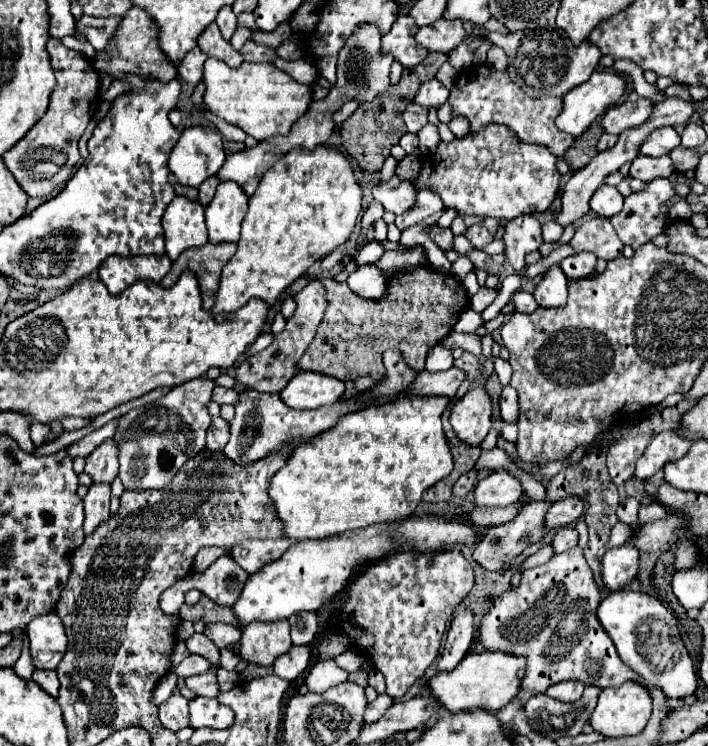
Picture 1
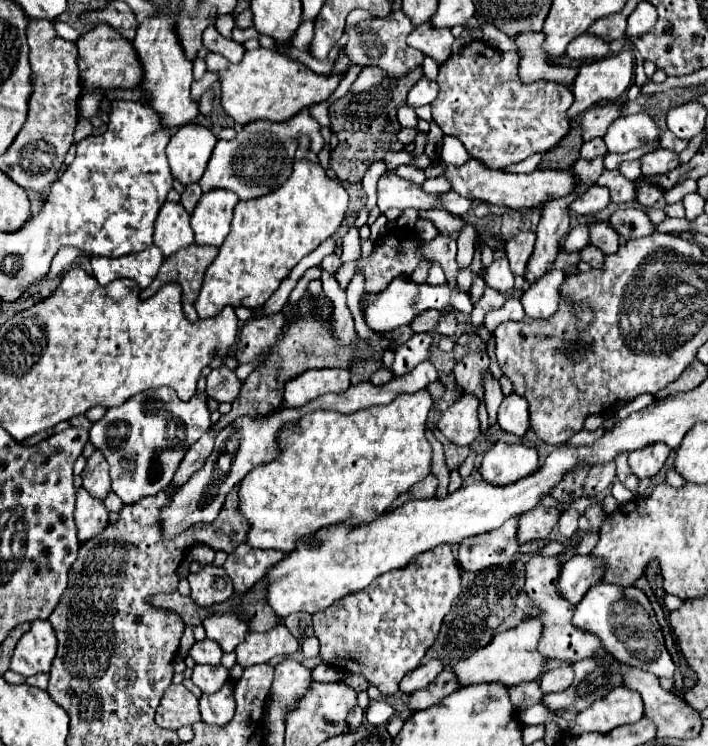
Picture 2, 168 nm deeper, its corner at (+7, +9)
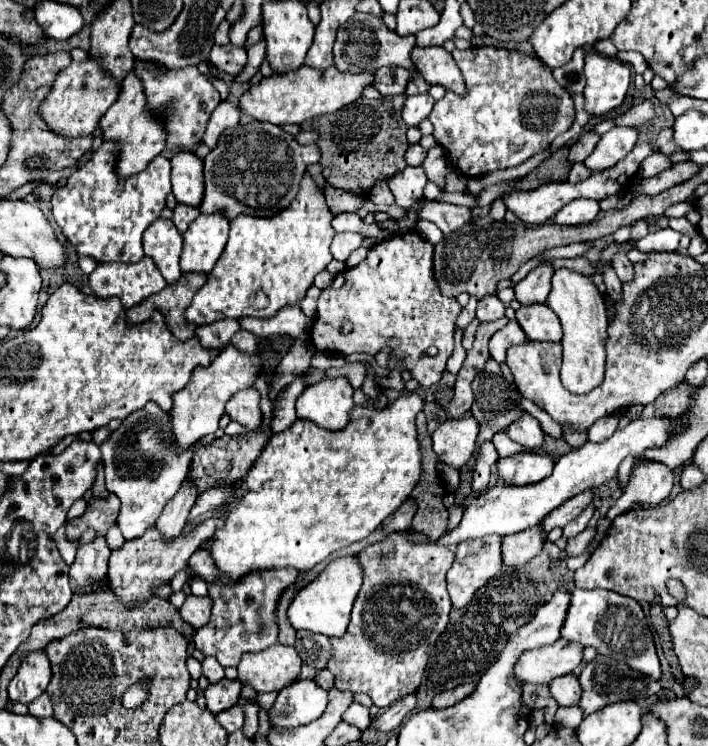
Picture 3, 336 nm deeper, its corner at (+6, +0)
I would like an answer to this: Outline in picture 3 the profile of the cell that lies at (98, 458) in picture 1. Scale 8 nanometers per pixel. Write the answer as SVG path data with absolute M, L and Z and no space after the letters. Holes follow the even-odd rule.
M108 494L106 498L94 496L86 506L84 516L80 516L78 520L72 520L72 526L66 528L68 540L80 538L82 530L88 526L92 526L98 534L106 534L106 530L116 522L118 510L120 510L118 496L112 496L112 494ZM74 530L78 530L78 532L74 532Z

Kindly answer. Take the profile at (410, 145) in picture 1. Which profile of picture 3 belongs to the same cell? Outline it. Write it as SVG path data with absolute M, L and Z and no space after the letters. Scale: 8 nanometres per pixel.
M410 144L406 150L406 162L408 166L420 166L426 156L426 150L420 144Z

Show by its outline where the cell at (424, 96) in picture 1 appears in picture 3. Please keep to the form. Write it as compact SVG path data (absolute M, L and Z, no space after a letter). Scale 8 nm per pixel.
M430 94L408 96L402 110L402 118L406 126L418 126L424 118L428 118L428 114L432 112L432 106L434 106L434 98Z

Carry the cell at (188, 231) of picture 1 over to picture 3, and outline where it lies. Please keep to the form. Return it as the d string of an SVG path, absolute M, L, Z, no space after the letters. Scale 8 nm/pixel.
M158 218L144 232L144 254L154 260L158 270L162 272L168 284L176 282L182 276L180 270L180 254L182 254L182 234L174 228L172 220Z

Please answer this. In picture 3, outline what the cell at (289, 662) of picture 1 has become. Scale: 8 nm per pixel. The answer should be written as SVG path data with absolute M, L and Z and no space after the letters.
M296 680L278 692L270 708L270 724L278 730L292 730L316 720L328 704L326 690L314 680Z

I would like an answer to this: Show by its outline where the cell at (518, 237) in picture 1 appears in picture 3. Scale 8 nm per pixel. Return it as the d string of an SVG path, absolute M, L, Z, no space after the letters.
M494 294L494 296L484 296L480 302L478 302L478 310L476 310L476 318L480 322L490 322L490 320L496 320L500 316L504 316L504 302Z

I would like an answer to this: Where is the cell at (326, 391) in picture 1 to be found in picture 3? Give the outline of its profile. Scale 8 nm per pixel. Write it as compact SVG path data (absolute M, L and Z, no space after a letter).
M346 376L324 378L298 396L296 414L322 428L340 430L348 424L348 414L354 406L352 392L354 388Z

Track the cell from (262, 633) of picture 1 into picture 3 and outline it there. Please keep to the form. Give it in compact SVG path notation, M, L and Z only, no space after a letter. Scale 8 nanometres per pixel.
M274 644L274 648L266 648L256 654L246 652L238 664L238 680L258 692L278 692L296 680L300 666L302 660L298 660L294 646Z

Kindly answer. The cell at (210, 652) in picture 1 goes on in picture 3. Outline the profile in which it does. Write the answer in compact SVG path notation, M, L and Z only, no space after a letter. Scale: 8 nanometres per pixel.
M206 656L202 660L202 674L214 684L214 682L224 678L224 668L218 664L218 660L214 660L212 656Z

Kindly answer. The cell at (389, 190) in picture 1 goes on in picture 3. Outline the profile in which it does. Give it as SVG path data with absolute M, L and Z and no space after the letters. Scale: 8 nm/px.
M416 200L418 206L418 218L434 222L444 234L456 232L460 226L472 220L472 212L466 206L456 206L448 202L436 202L436 200Z

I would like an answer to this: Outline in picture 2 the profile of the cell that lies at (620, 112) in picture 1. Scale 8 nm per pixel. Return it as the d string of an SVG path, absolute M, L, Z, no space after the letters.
M605 103L591 107L583 119L581 119L581 137L583 141L591 141L595 137L603 137L607 133L607 127L621 115L621 105Z

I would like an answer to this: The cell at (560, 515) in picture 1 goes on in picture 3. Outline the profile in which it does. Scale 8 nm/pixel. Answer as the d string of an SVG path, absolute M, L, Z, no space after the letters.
M540 524L538 528L528 528L518 534L510 534L502 538L502 560L506 566L522 566L542 552L544 542L546 534L542 532Z

